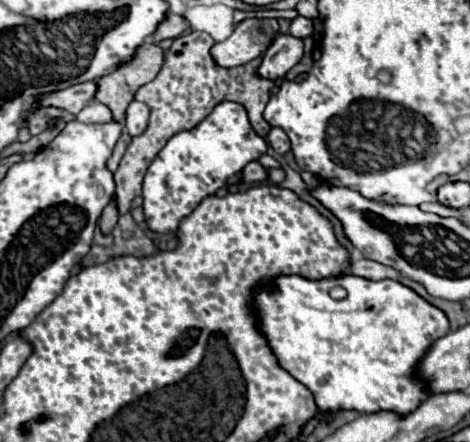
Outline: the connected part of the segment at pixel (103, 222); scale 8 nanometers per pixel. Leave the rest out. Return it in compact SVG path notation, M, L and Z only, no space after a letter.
M115 197L111 199L111 203L103 209L103 213L101 213L101 219L99 219L99 227L101 227L101 231L103 233L111 233L111 229L115 227L115 223L117 223L117 219L119 219L119 209L117 209L117 201L115 201Z

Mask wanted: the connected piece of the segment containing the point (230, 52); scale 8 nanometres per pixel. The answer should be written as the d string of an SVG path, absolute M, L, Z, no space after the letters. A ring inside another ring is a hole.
M245 19L241 21L233 35L221 43L215 43L211 55L221 67L245 65L255 57L261 57L263 51L279 33L277 19Z

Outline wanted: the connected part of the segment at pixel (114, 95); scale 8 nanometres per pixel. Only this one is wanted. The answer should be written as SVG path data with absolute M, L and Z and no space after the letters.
M145 41L135 51L135 57L129 63L97 79L95 101L107 105L113 111L115 121L123 121L125 109L133 101L135 91L141 85L153 81L161 65L163 65L163 51L159 49L159 45Z

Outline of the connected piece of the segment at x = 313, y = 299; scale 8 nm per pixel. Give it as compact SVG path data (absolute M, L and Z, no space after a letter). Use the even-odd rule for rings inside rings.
M351 273L317 281L301 275L279 275L275 277L275 285L261 283L253 289L251 307L255 313L255 325L267 339L279 365L315 395L317 419L341 409L353 409L359 413L411 413L429 395L425 385L415 377L417 361L425 355L433 339L449 333L445 313L421 299L413 289L401 285L399 281L371 281ZM335 285L347 291L345 299L335 301L329 295Z

